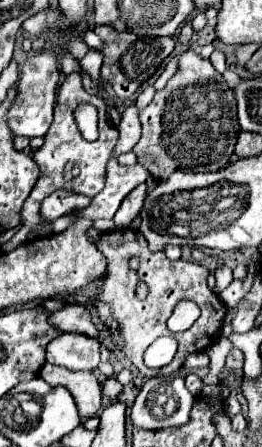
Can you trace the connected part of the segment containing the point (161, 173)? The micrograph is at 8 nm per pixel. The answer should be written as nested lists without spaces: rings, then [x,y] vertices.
[[[188,49],[180,55],[174,77],[166,83],[162,91],[154,95],[152,103],[140,111],[140,123],[142,123],[142,137],[136,143],[134,153],[138,157],[138,163],[144,165],[156,181],[168,179],[168,175],[176,169],[174,163],[204,163],[206,171],[220,169],[222,163],[230,161],[240,133],[240,125],[236,119],[234,91],[226,85],[224,77],[212,67],[210,59],[202,59],[194,49]]]

